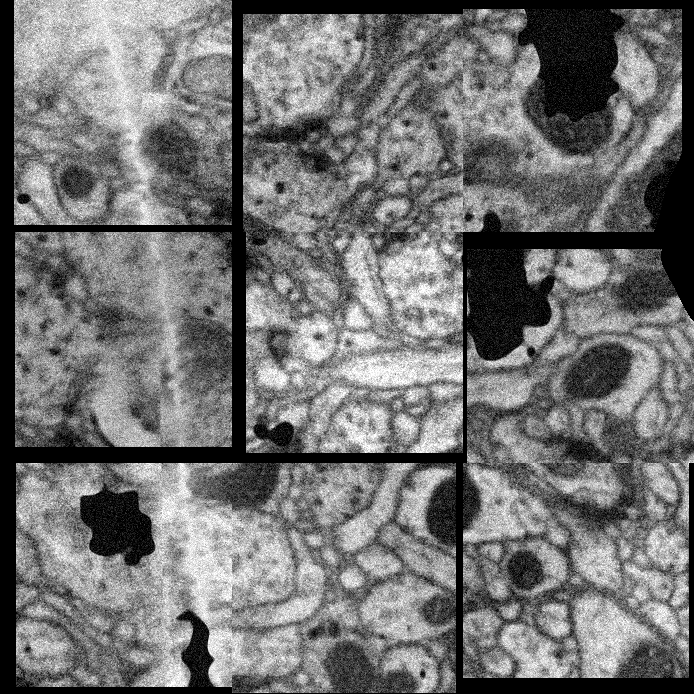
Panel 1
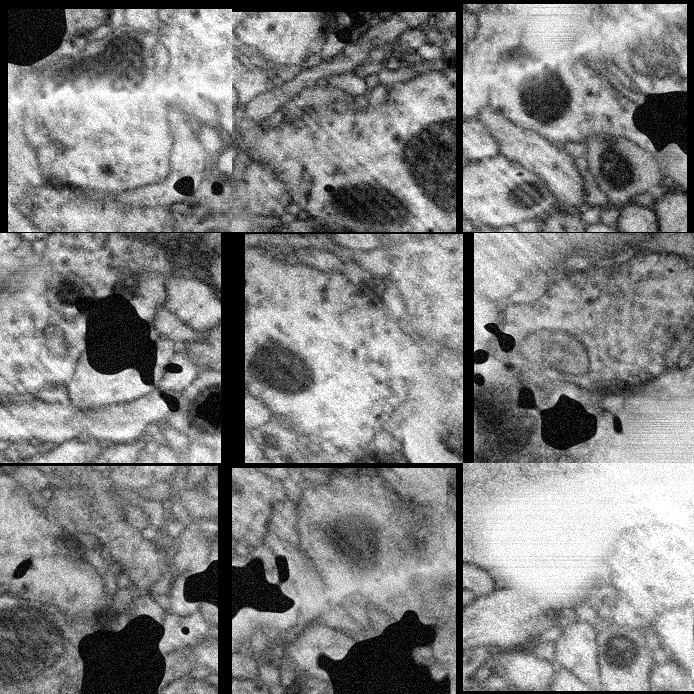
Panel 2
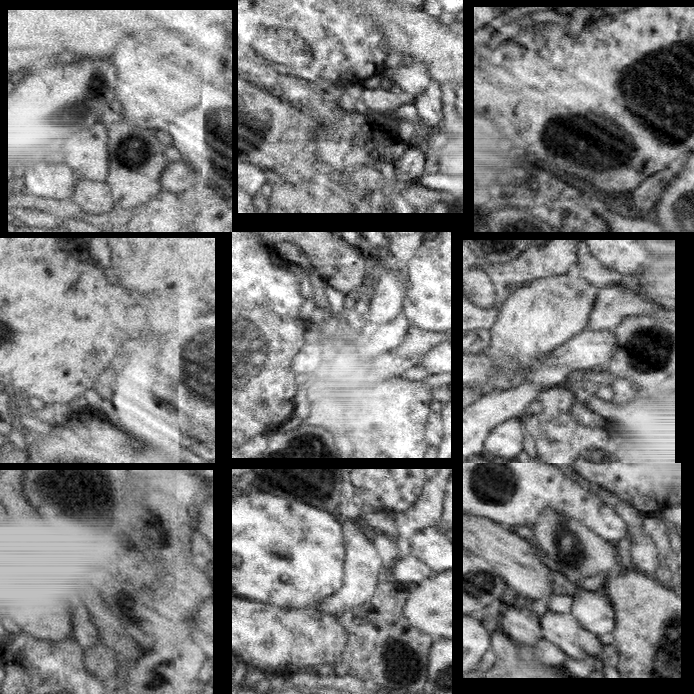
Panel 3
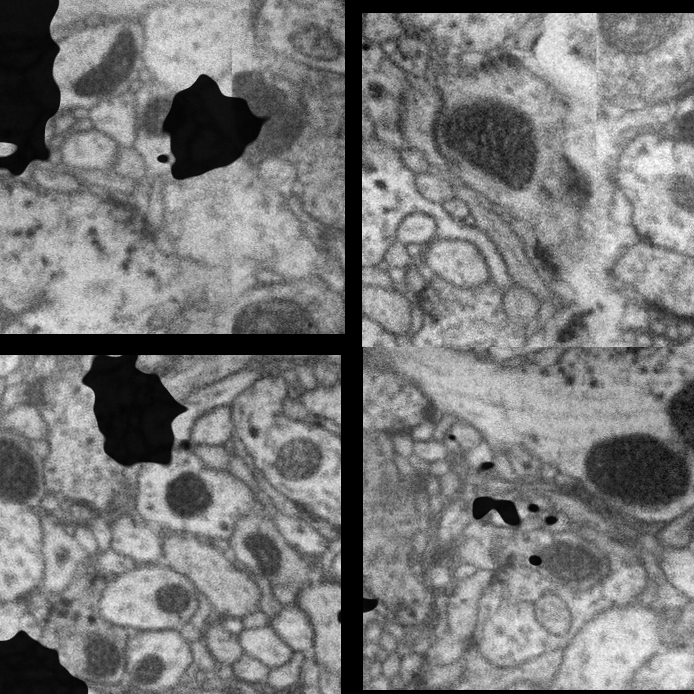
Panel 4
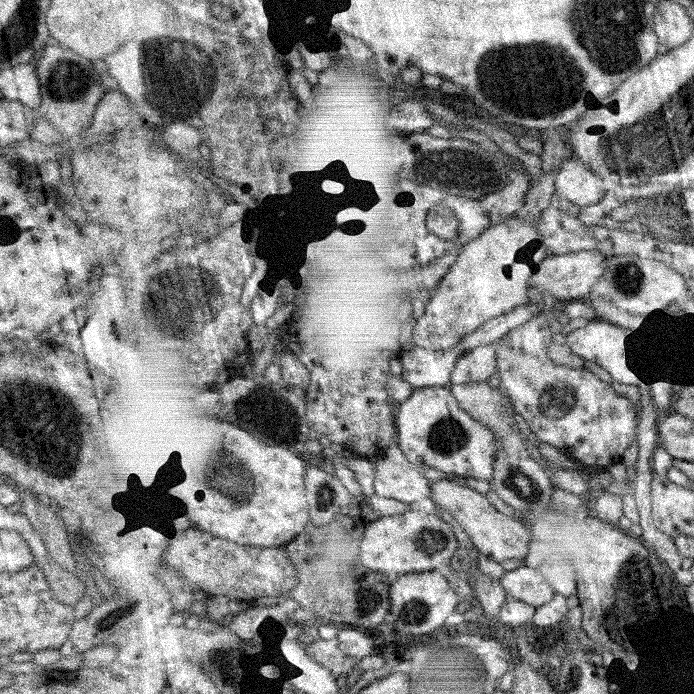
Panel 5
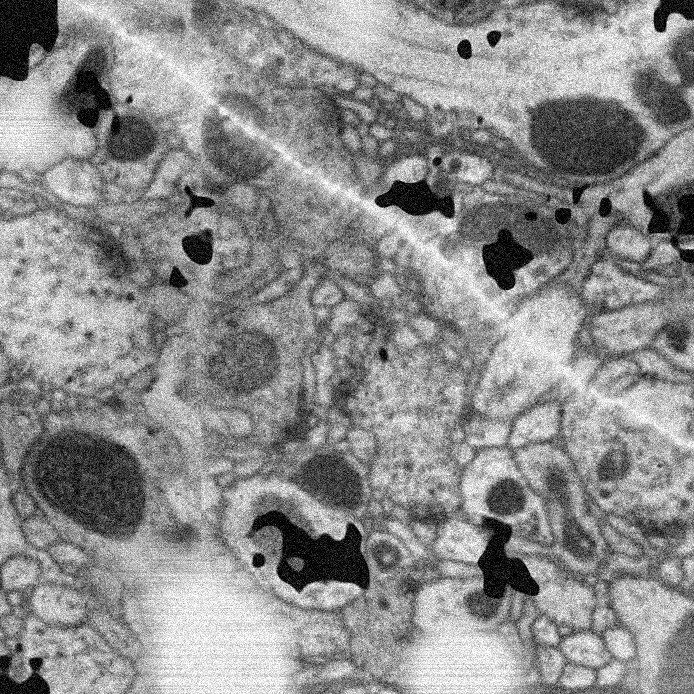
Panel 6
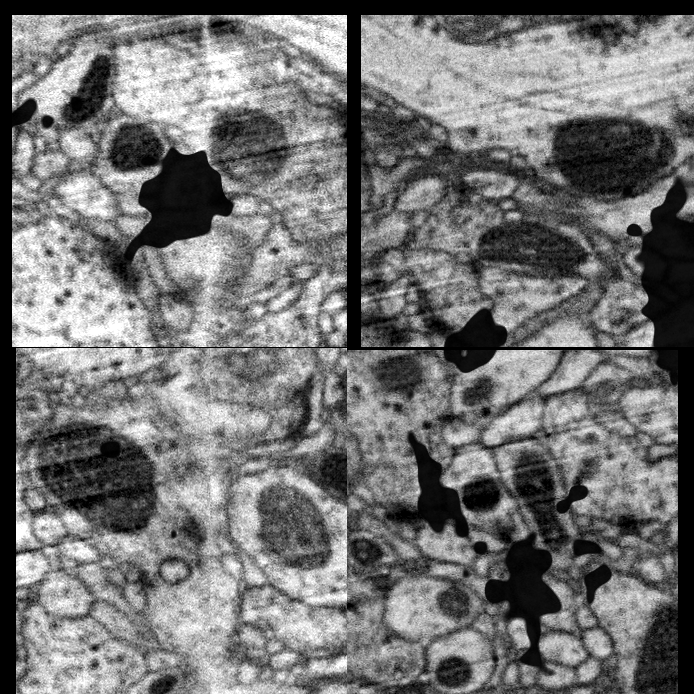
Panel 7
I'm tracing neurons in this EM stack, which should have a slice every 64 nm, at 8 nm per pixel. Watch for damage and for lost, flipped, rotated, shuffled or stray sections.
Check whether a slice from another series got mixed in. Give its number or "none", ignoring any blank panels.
none

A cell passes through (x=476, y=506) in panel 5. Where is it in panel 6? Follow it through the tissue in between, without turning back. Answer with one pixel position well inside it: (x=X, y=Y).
(x=568, y=601)

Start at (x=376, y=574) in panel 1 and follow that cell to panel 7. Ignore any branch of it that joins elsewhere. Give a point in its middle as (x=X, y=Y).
(x=444, y=543)

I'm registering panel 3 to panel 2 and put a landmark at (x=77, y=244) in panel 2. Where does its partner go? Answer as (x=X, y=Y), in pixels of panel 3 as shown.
(x=526, y=190)

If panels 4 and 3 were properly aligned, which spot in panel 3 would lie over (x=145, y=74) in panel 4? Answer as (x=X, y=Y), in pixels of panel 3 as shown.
(x=116, y=107)

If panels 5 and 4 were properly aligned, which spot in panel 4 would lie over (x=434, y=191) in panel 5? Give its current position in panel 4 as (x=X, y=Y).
(x=545, y=583)

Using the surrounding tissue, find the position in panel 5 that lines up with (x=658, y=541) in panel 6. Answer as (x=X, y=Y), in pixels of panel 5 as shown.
(x=598, y=476)

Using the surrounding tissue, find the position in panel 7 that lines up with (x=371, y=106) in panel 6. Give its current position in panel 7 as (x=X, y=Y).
(x=390, y=125)

